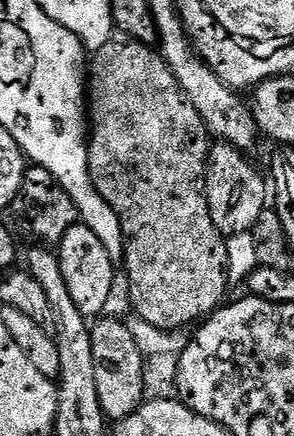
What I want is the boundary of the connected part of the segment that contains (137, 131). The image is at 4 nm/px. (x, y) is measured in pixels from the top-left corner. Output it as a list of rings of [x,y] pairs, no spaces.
[[[111,37],[108,45],[93,52],[88,63],[88,169],[90,179],[94,182],[94,187],[100,193],[100,197],[104,197],[104,201],[108,201],[108,205],[122,223],[122,238],[125,240],[126,279],[130,282],[130,299],[134,302],[133,314],[148,321],[148,324],[154,325],[158,330],[181,331],[189,328],[189,323],[193,319],[205,320],[224,303],[222,294],[228,289],[227,261],[224,258],[226,239],[214,226],[204,190],[206,165],[210,161],[211,146],[212,136],[206,130],[200,113],[196,113],[196,109],[187,101],[182,86],[170,72],[162,55],[158,54],[153,46],[142,43],[139,39]]]

